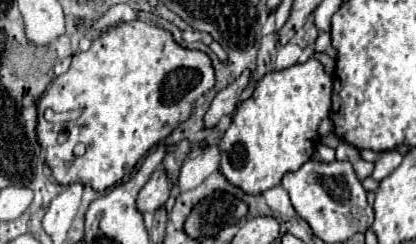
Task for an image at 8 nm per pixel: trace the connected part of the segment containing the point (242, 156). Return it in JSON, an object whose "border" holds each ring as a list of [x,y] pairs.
{"border":[[[310,58],[304,64],[268,72],[254,94],[240,104],[230,128],[220,140],[220,172],[248,194],[262,194],[280,184],[286,172],[298,170],[316,150],[318,126],[330,114],[332,76]]]}

